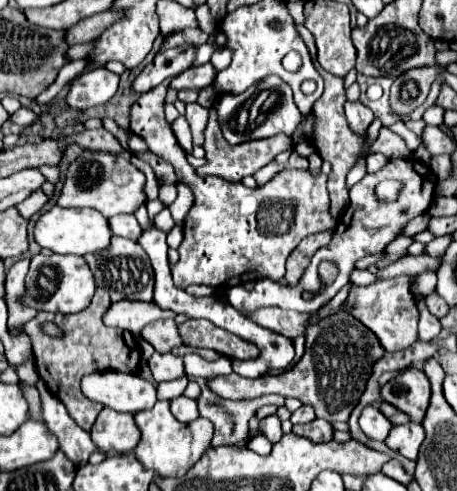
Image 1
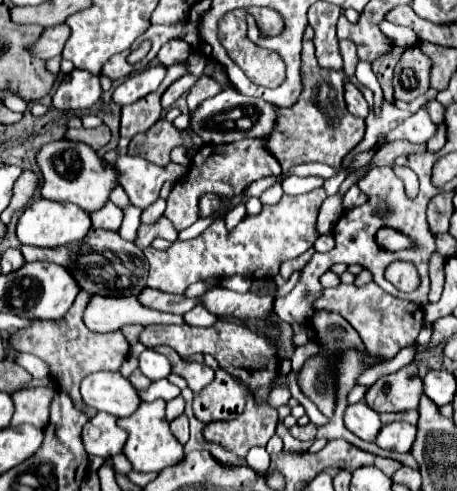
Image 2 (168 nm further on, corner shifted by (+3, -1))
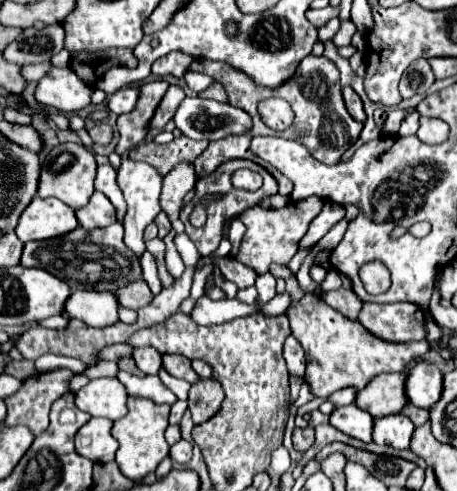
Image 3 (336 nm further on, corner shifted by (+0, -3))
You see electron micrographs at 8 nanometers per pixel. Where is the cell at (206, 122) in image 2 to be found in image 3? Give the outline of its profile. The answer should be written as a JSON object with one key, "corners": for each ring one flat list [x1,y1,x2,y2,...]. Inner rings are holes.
{"corners":[[199,96,185,98,179,104,173,122,183,136,209,142,231,134,243,134,251,128,251,118,245,110,215,100,203,100]]}

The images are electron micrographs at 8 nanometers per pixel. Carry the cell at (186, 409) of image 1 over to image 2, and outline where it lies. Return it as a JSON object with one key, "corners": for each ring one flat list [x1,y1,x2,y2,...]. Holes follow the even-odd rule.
{"corners":[[180,414,178,418,174,418,174,420,170,422,170,430,172,430,172,434,174,434,182,444,186,444,186,442,188,442,188,418,186,418,186,414]]}

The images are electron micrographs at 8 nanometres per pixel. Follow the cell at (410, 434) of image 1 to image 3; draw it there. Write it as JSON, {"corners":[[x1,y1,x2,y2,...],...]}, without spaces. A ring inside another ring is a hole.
{"corners":[[403,414,383,416,383,418,377,418,373,424,373,442,387,444,397,450,405,450,409,448,413,430,415,430,413,422]]}

